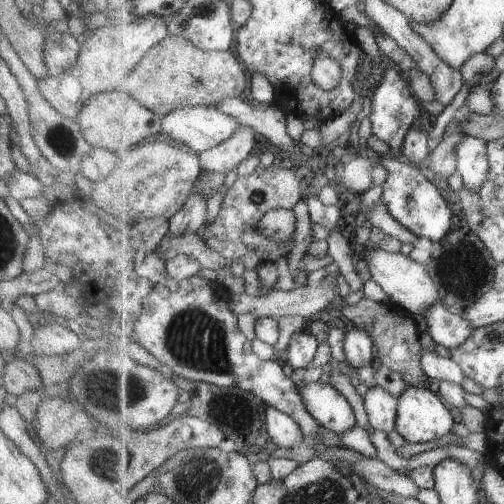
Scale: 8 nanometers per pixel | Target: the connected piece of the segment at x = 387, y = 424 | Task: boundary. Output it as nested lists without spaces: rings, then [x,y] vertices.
[[[372,386],[365,394],[364,403],[374,430],[389,433],[397,428],[399,397],[382,387]]]

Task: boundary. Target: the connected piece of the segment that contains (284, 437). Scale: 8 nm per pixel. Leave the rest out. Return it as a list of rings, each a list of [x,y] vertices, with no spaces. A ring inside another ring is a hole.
[[[270,406],[266,411],[265,420],[270,436],[280,447],[293,449],[294,446],[306,443],[302,427],[292,415]]]

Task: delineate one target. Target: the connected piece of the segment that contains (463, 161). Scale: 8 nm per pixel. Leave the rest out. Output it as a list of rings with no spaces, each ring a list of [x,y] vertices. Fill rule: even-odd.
[[[468,135],[460,143],[457,155],[459,172],[465,184],[481,196],[481,190],[487,183],[491,169],[488,143],[481,138]]]

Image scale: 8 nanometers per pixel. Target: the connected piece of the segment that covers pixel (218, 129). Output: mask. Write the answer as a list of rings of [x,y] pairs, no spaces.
[[[209,106],[185,107],[164,118],[166,137],[184,143],[199,155],[216,148],[242,127],[233,116]]]

